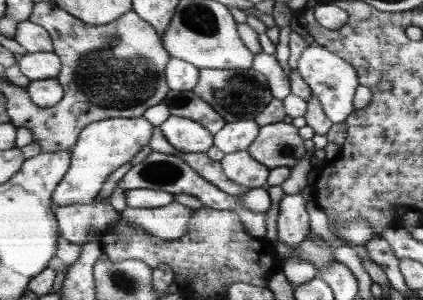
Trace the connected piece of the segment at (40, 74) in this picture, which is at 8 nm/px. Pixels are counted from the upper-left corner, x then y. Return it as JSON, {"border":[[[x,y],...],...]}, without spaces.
{"border":[[[56,52],[28,53],[19,63],[32,81],[59,79],[63,69],[63,60]]]}

